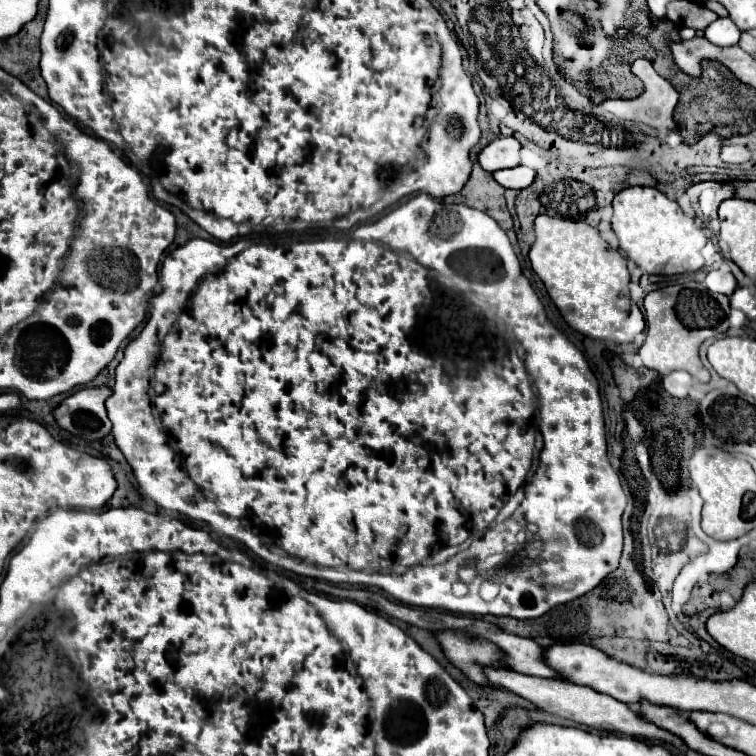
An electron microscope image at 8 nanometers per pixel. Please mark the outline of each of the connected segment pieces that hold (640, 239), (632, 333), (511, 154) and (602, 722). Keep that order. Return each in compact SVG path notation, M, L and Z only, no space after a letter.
M631 186L621 190L613 200L613 230L619 238L621 250L647 274L685 274L703 266L703 248L707 234L689 218L675 200L667 198L657 188Z
M537 216L535 234L537 238L529 250L529 260L563 320L573 330L595 340L633 342L643 332L645 318L629 298L629 270L621 252L611 248L585 222Z
M497 138L479 152L477 160L481 168L487 172L495 172L501 168L515 168L521 162L519 148L521 146L515 138Z
M485 668L485 674L493 684L497 684L497 686L501 686L501 688L505 688L505 690L509 690L509 692L513 692L513 694L529 700L529 702L533 702L537 708L541 708L541 710L545 710L553 716L561 716L561 718L567 718L575 724L589 726L589 728L595 728L595 730L603 730L603 732L617 732L617 734L627 734L627 736L635 736L635 738L669 742L679 750L687 750L685 744L677 736L673 736L673 734L657 728L655 724L639 718L637 714L633 714L633 710L629 706L609 698L607 694L589 690L585 686L571 684L567 680L561 680L561 678L537 678L537 676L519 674L519 672L509 670L509 668L495 668L495 670Z

